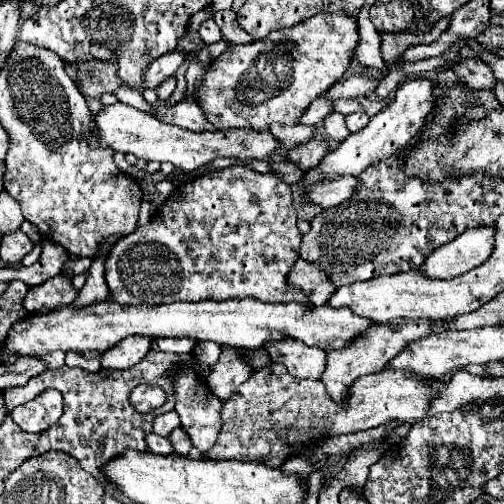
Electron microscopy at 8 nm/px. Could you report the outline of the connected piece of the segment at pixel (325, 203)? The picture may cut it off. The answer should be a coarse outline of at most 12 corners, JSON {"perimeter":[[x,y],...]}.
{"perimeter":[[355,177],[315,185],[307,201],[337,207],[357,193]]}

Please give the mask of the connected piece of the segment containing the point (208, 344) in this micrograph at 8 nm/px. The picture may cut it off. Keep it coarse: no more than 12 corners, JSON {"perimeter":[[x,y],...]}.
{"perimeter":[[199,341],[193,353],[212,370],[221,347],[213,341]]}

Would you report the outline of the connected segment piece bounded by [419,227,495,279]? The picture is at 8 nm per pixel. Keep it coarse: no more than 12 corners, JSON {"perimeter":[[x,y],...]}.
{"perimeter":[[493,227],[467,229],[419,271],[453,279],[493,251]]}

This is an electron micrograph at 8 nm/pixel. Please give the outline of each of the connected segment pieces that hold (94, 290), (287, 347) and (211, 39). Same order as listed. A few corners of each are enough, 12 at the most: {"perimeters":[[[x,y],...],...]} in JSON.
{"perimeters":[[[105,257],[93,259],[83,289],[73,305],[111,297],[105,281]],[[301,341],[263,345],[297,379],[319,379],[325,351]],[[213,19],[201,25],[199,33],[207,45],[221,39]]]}

